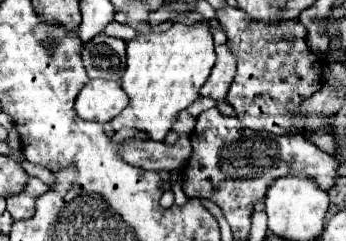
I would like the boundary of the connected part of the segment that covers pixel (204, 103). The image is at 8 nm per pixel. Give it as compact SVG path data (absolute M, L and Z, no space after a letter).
M197 98L195 102L193 102L193 106L189 106L187 108L187 112L191 112L191 116L193 118L197 118L201 112L205 112L205 110L209 110L209 108L213 108L215 106L215 100L211 100L211 98Z

